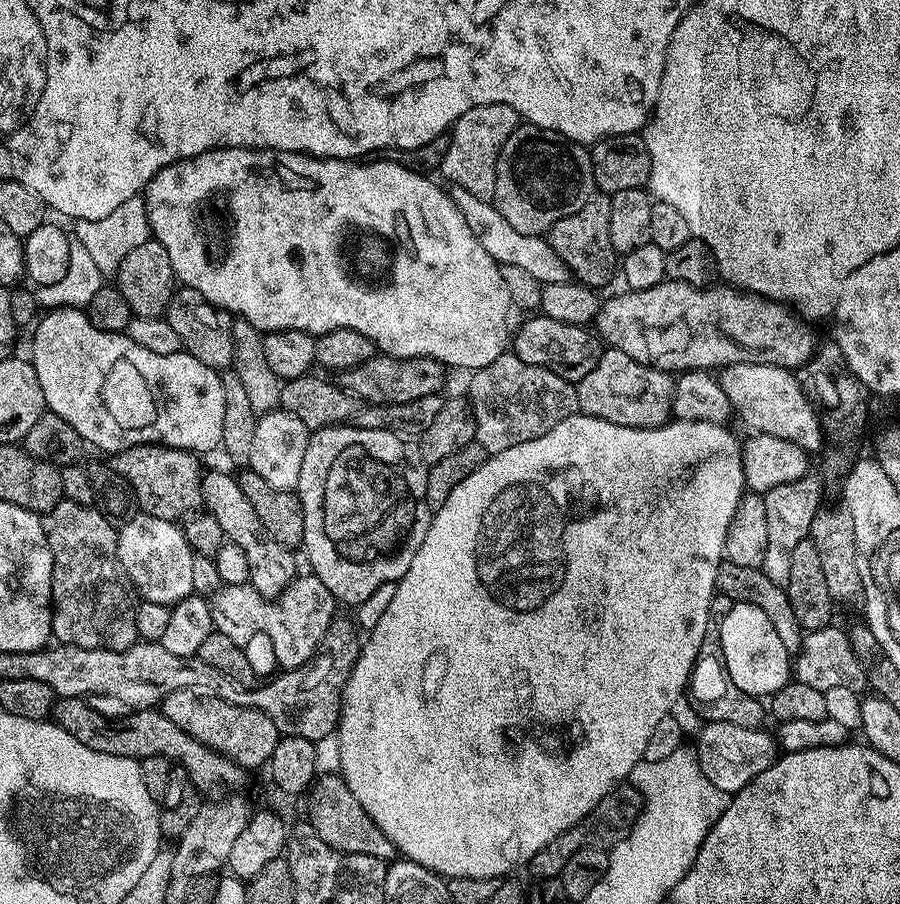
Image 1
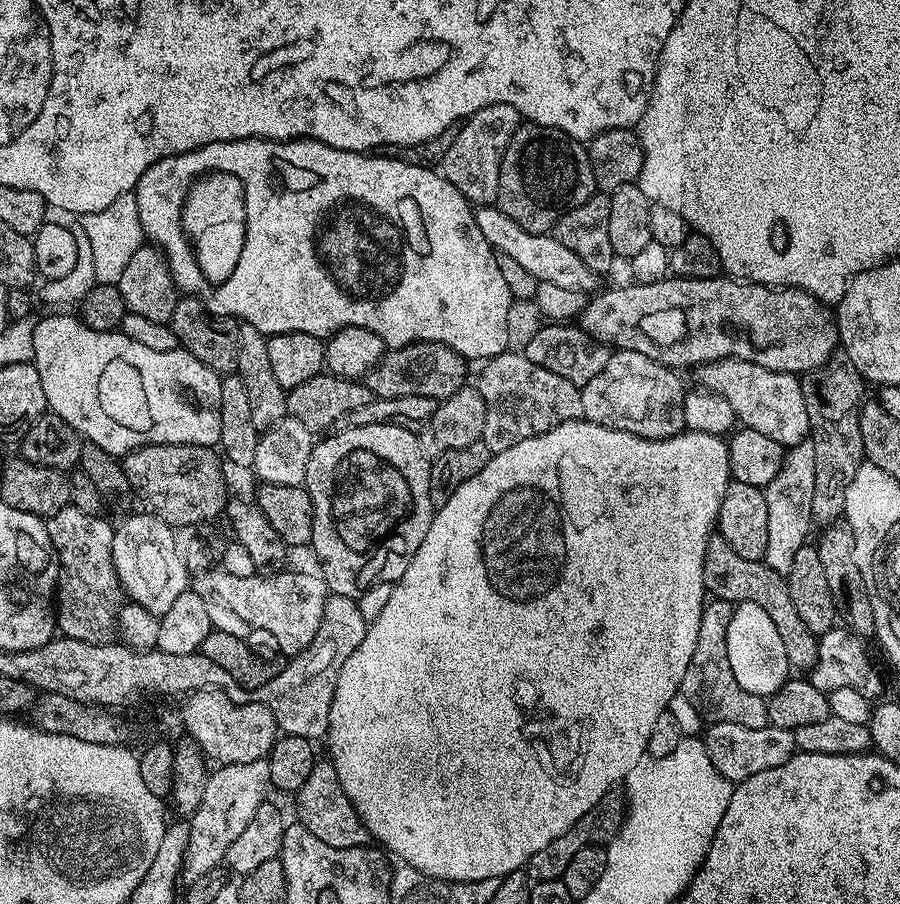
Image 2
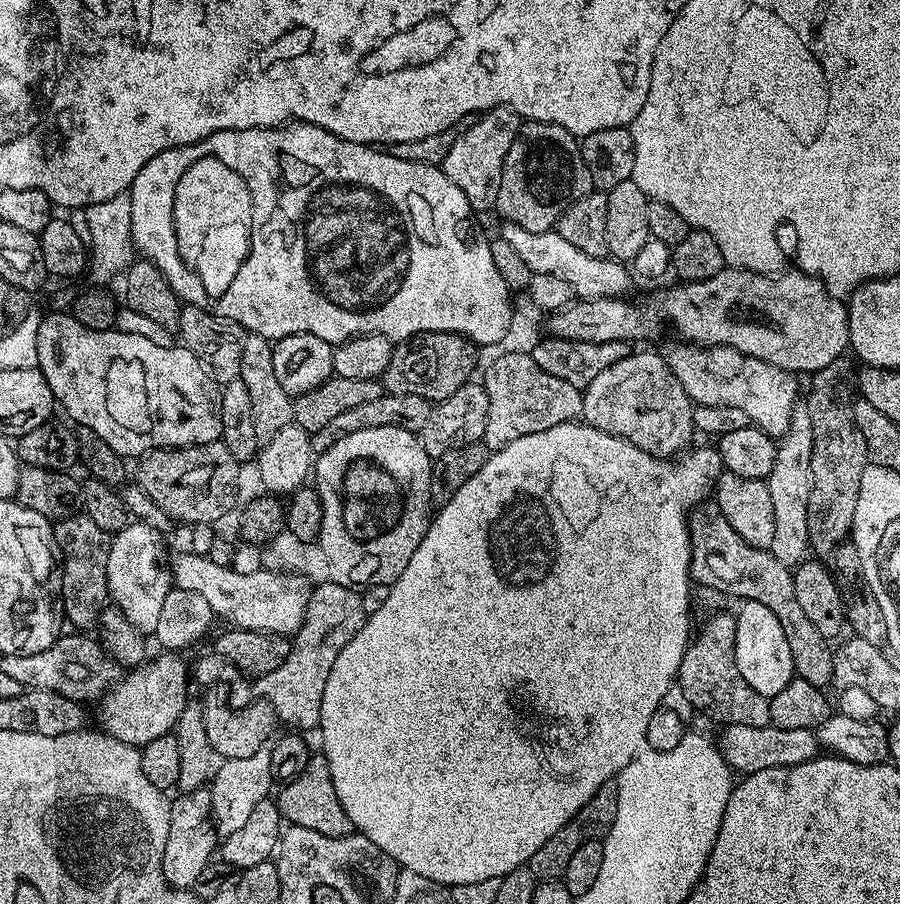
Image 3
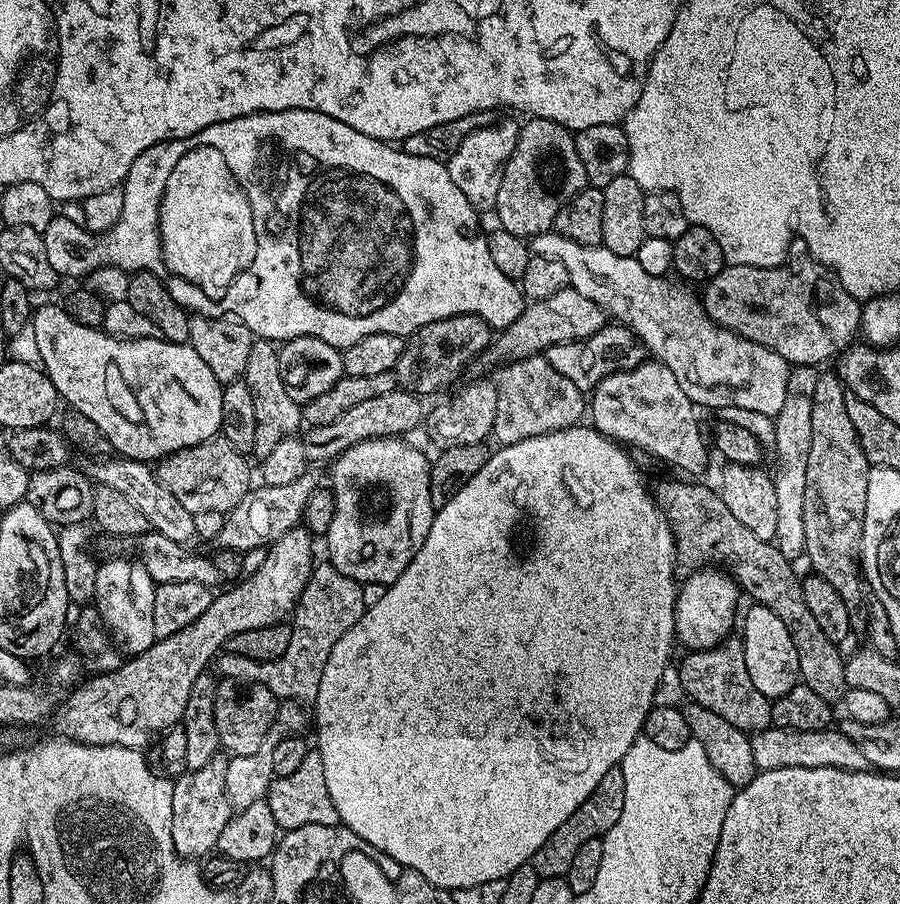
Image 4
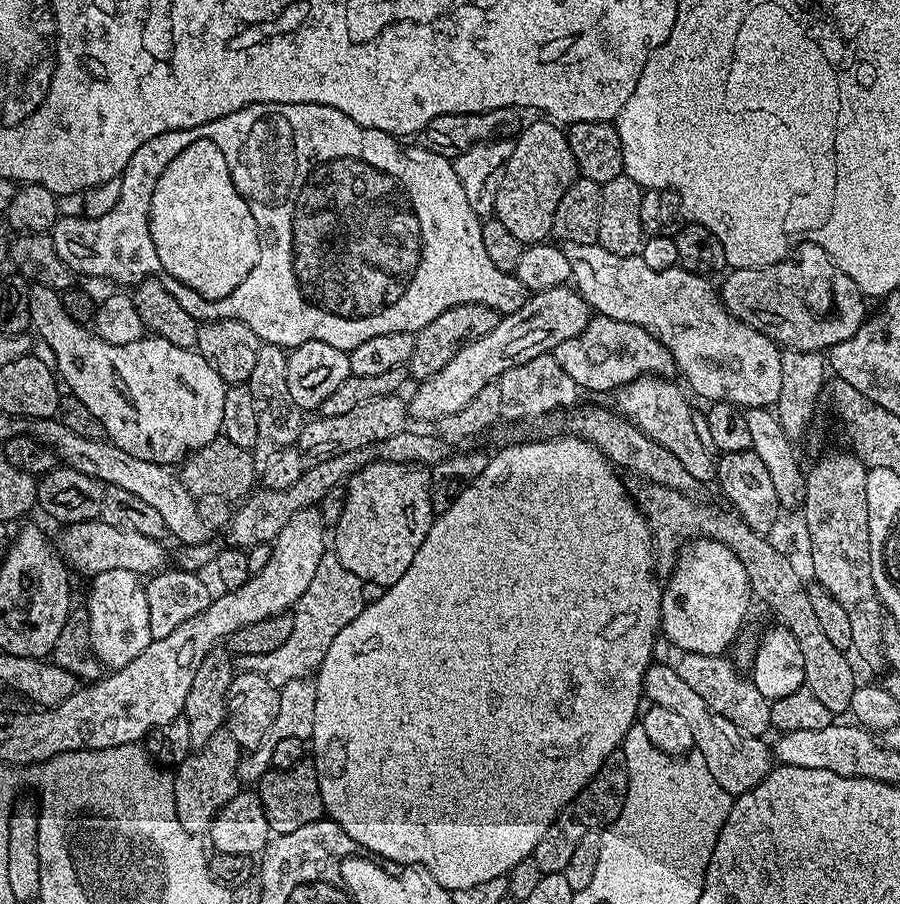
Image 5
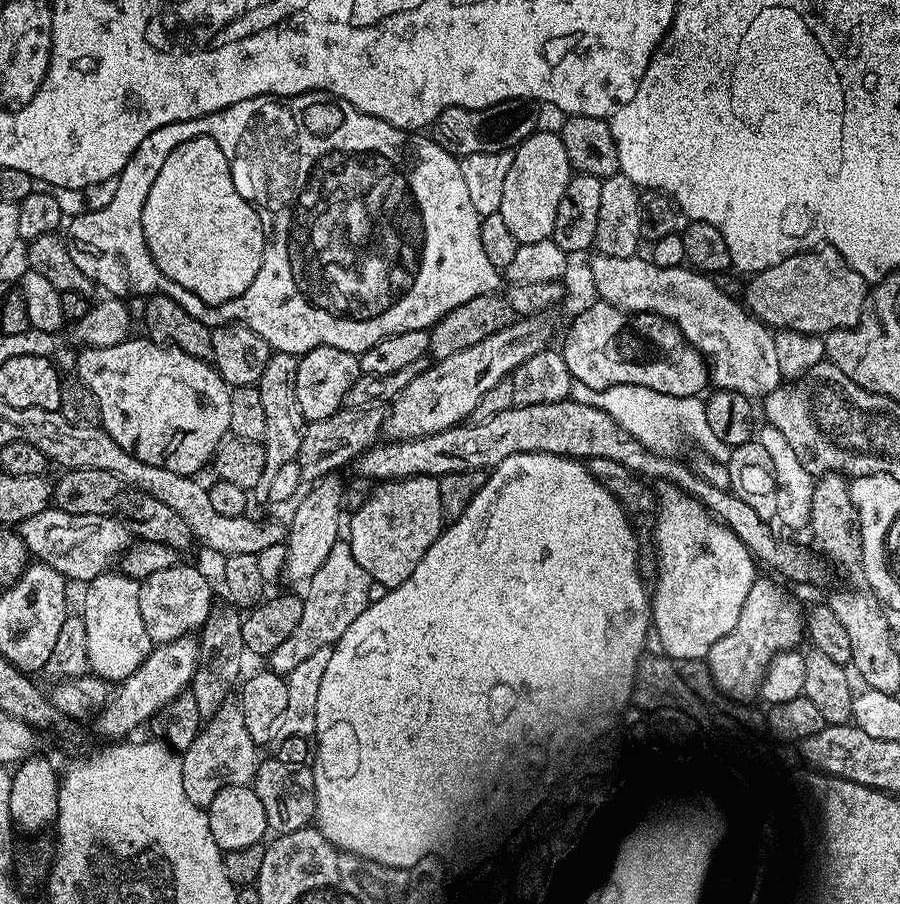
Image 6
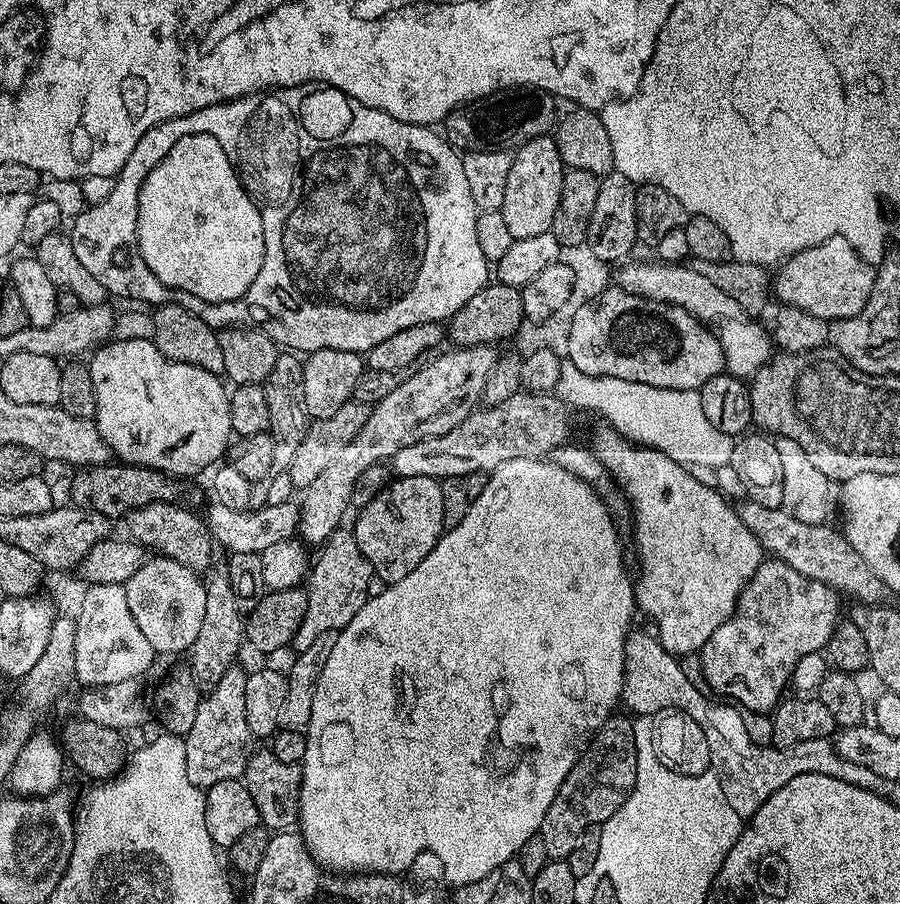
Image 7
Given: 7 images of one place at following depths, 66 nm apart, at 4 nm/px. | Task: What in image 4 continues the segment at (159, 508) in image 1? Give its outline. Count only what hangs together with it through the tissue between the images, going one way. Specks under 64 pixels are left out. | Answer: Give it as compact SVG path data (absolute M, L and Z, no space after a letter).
M217 434L206 442L178 450L173 456L165 456L155 465L154 471L160 483L170 490L170 494L174 494L174 498L178 498L178 502L182 502L182 506L186 506L186 510L193 514L205 510L227 514L234 506L238 506L250 487L248 464L244 460L247 460L245 453L236 449L223 434Z

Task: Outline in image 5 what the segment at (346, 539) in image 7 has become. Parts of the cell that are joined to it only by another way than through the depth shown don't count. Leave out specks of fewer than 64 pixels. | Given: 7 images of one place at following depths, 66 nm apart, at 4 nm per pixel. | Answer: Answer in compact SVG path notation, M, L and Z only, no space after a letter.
M324 555L322 562L318 562L318 570L314 570L310 586L306 586L306 594L302 594L300 601L291 609L290 638L286 638L278 650L270 650L270 654L240 656L239 671L262 674L262 678L277 686L311 677L319 668L322 658L326 658L330 642L338 638L338 630L342 630L342 626L350 626L350 622L354 622L354 618L358 618L364 609L363 585L364 581L358 578L358 574L346 570L336 555Z

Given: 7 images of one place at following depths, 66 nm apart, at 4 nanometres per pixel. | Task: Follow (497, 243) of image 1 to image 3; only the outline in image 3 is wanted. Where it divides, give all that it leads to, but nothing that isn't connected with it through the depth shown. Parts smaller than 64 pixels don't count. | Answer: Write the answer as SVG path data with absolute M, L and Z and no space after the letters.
M504 222L501 225L498 232L499 239L504 240L510 246L510 250L514 250L514 254L518 254L522 262L526 262L526 266L530 266L532 273L561 276L571 286L573 293L585 300L603 296L624 298L629 295L628 287L631 286L632 280L634 281L634 276L621 261L585 254L582 250L578 250L578 246L570 246L570 242L566 242L566 238L562 238L562 234L554 230L531 232L522 230L522 226L517 224Z

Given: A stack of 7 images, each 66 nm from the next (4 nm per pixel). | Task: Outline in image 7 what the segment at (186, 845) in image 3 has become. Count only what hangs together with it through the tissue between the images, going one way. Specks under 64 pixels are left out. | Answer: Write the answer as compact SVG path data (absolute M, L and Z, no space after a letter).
M240 666L226 670L201 699L194 726L190 726L188 735L184 737L186 774L190 774L190 782L197 784L201 790L214 786L214 782L241 779L246 770L250 755L248 740L253 739L250 726L246 722L247 681L248 672L240 669Z

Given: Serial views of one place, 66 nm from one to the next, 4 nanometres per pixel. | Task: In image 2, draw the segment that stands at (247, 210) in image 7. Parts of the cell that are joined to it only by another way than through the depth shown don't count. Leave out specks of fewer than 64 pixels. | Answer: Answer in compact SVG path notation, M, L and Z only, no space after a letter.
M210 172L201 175L188 190L184 199L184 209L180 212L180 223L188 236L200 275L209 285L226 282L242 258L244 239L246 238L246 206L242 182L236 176L225 172Z

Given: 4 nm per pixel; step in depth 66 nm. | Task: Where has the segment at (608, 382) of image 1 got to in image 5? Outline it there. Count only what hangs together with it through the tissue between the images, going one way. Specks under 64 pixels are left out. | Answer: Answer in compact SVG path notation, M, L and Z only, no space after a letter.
M639 376L637 380L631 380L619 389L617 396L620 397L617 398L615 407L619 415L639 426L645 434L654 438L654 442L666 446L666 450L670 450L670 454L674 454L674 458L678 458L678 462L682 462L682 466L686 466L694 478L705 482L715 481L717 457L706 443L701 429L700 432L696 429L692 408L684 397L685 389L672 383L676 382L662 376Z

